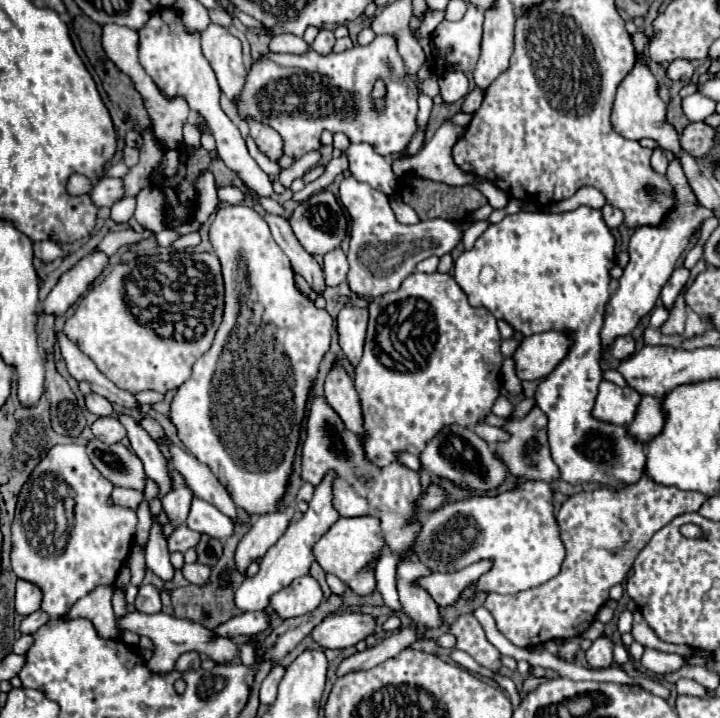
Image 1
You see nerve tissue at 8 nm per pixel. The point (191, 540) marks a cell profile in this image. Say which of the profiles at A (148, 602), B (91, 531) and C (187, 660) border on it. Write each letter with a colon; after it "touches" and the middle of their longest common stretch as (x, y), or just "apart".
A: apart
B: apart
C: apart

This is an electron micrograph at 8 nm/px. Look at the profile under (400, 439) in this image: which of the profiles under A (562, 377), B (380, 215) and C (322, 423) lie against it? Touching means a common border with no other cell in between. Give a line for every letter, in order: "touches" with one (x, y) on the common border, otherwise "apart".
A: touches (468, 300)
B: touches (397, 289)
C: touches (370, 460)

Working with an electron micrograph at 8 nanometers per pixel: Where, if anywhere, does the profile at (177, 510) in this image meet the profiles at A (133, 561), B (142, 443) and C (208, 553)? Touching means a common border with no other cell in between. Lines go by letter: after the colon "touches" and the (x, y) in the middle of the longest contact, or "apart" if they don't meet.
A: apart
B: touches (173, 484)
C: apart

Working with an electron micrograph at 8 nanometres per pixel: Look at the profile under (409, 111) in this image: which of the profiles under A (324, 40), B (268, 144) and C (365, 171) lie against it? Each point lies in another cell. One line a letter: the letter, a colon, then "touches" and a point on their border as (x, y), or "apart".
A: touches (320, 54)
B: touches (271, 126)
C: touches (372, 147)

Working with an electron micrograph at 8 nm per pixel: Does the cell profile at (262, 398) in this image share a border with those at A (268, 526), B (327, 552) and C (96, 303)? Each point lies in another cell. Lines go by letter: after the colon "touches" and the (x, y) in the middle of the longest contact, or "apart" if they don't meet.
A: touches (266, 513)
B: apart
C: touches (221, 321)

